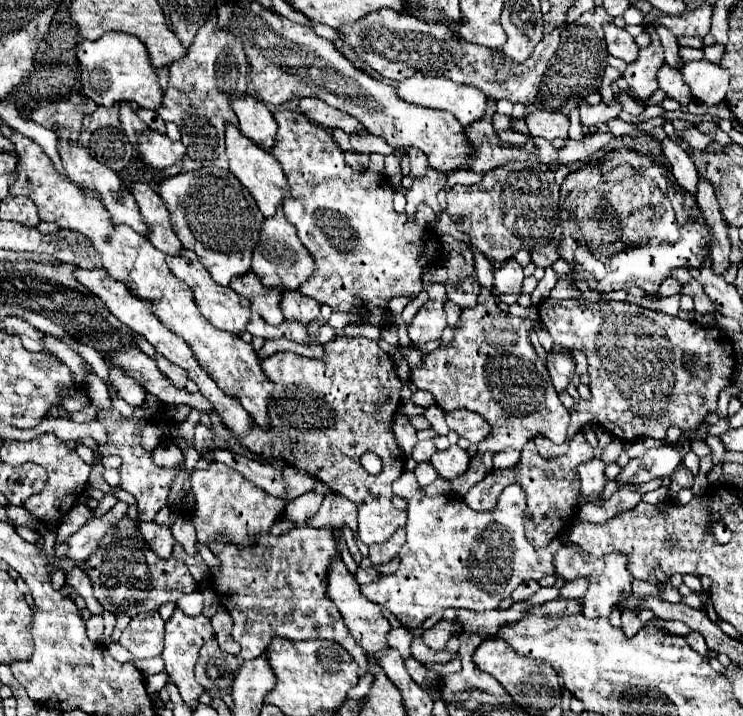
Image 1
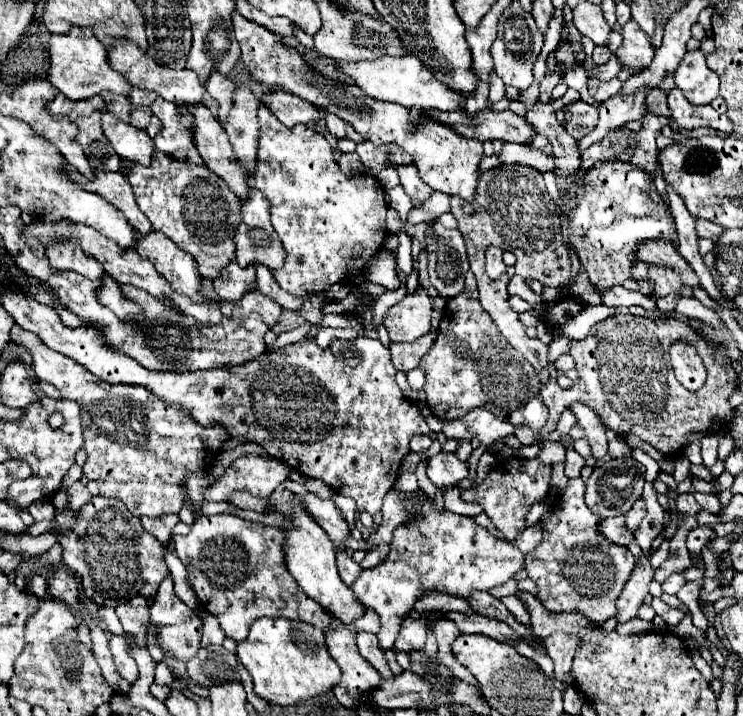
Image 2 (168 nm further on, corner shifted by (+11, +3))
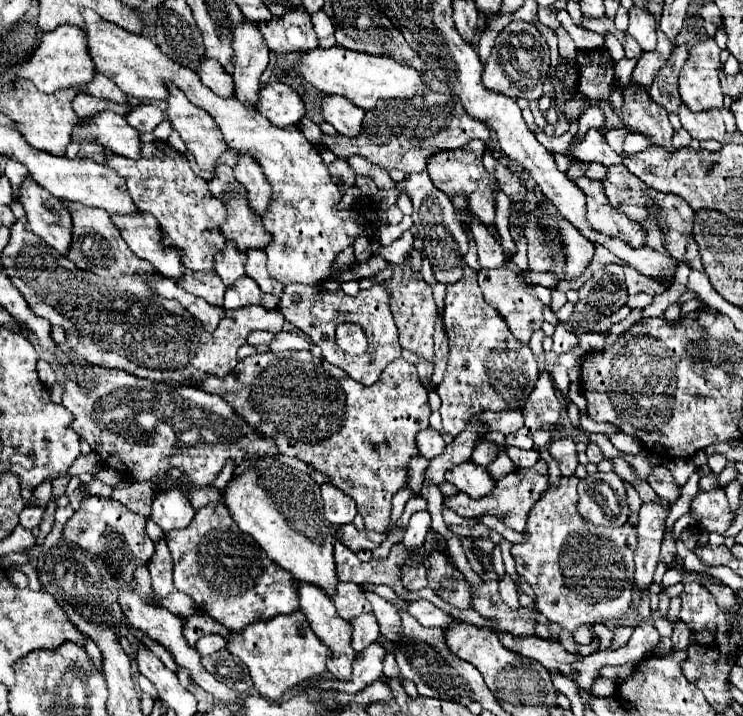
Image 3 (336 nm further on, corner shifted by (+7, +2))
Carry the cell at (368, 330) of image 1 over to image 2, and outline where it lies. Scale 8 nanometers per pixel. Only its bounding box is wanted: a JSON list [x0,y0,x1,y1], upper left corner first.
[370,284,406,329]

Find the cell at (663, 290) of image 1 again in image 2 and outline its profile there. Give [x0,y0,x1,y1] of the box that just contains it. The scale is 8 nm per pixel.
[624,280,654,295]

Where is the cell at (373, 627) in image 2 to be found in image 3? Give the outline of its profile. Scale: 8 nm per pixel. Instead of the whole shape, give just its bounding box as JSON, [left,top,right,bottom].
[332,581,368,621]

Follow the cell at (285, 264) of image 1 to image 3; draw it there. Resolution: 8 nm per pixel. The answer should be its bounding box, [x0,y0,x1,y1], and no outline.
[208,165,268,251]

